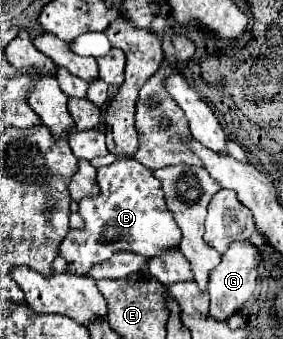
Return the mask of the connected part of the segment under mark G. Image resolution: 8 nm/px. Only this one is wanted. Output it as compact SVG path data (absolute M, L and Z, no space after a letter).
M234 241L228 251L222 257L222 263L210 273L210 317L218 321L230 319L236 311L244 307L244 303L254 295L256 289L256 279L258 279L258 259L256 259L258 249L250 241Z

